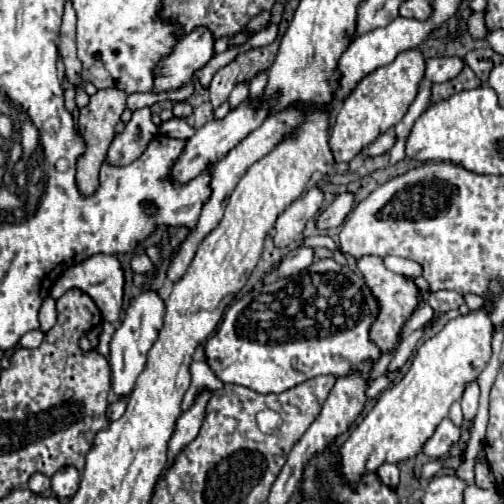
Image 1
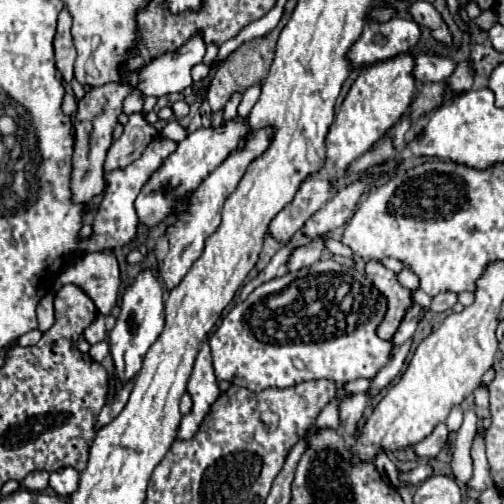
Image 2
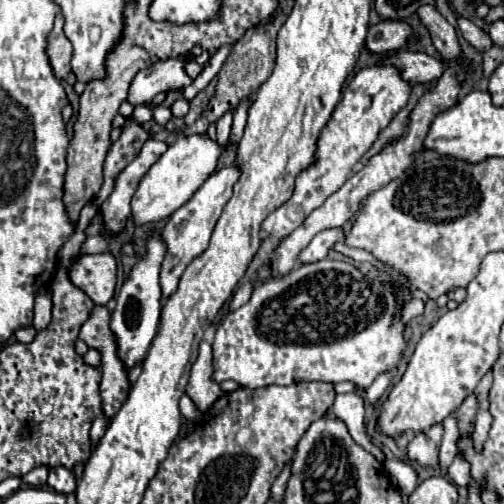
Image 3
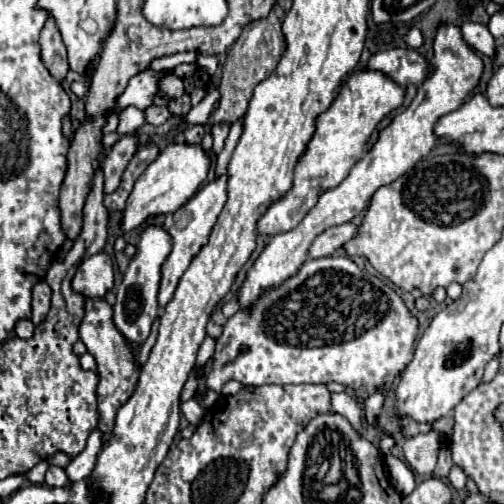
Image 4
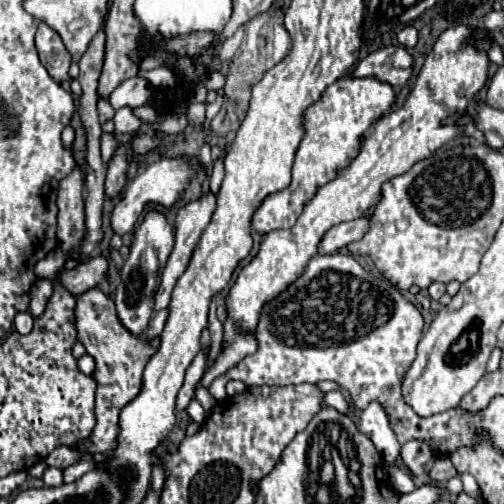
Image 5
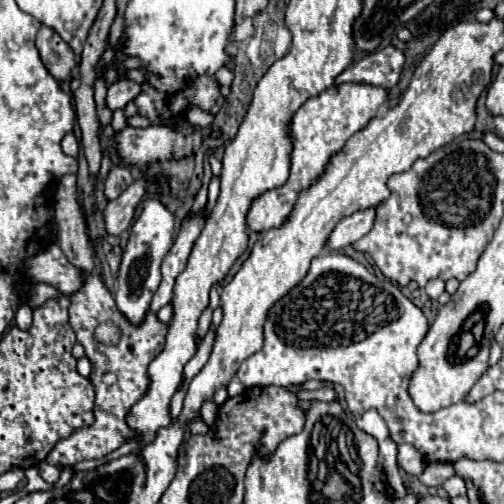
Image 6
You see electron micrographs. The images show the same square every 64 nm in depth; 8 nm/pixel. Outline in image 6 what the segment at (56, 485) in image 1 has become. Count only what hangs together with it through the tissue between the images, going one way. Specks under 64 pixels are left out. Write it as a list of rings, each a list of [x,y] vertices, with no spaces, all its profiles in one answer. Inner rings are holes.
[[[42,462],[40,464],[40,476],[42,476],[44,482],[54,486],[58,482],[58,478],[60,478],[60,468],[58,466],[50,466],[48,462]]]

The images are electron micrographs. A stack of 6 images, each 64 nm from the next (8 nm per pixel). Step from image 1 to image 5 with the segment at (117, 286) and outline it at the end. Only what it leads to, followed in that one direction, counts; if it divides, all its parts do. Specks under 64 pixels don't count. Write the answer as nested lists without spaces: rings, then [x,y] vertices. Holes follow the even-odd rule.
[[[92,256],[74,270],[62,270],[60,282],[74,294],[80,296],[92,288],[98,288],[108,278],[108,260],[104,256]]]

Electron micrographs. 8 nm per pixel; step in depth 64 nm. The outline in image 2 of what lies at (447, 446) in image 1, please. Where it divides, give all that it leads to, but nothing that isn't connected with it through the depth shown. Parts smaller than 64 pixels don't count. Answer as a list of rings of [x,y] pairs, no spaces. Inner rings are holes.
[[[442,422],[442,424],[438,424],[438,426],[434,428],[434,432],[432,432],[428,438],[424,438],[422,442],[418,442],[418,444],[414,446],[414,452],[416,452],[420,458],[424,458],[424,460],[436,458],[436,456],[440,454],[440,450],[446,446],[448,436],[450,436],[450,432],[448,432],[446,424]]]

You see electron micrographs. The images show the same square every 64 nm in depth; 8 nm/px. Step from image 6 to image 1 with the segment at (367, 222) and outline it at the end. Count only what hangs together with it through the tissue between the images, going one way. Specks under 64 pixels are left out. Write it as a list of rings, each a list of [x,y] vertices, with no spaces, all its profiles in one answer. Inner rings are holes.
[[[302,246],[302,248],[298,248],[298,250],[292,250],[292,252],[288,252],[288,254],[282,256],[280,264],[274,268],[274,274],[276,274],[278,278],[294,276],[294,274],[306,270],[306,268],[312,264],[312,258],[314,258],[312,248]]]

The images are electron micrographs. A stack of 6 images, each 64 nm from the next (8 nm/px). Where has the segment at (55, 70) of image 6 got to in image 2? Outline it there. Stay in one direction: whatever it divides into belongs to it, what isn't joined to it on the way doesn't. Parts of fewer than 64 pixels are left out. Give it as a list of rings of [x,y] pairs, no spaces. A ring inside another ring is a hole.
[[[64,8],[58,16],[58,30],[56,30],[56,38],[54,38],[54,54],[56,54],[56,68],[60,70],[60,74],[66,82],[72,82],[74,62],[76,62],[76,48],[74,48],[70,28],[72,28],[72,16],[68,16],[68,10]]]

